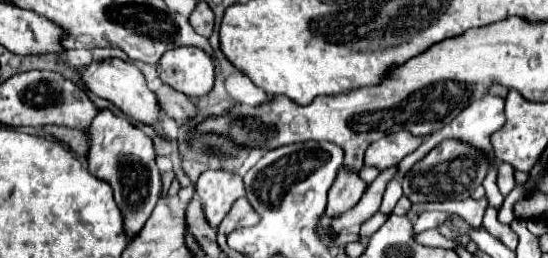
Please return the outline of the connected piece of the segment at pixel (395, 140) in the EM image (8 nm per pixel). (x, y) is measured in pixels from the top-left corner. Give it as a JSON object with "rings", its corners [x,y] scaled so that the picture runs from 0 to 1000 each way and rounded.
{"rings":[[[719,508],[668,578],[664,640],[682,640],[690,655],[723,647],[741,601],[755,593],[774,554],[774,539],[777,531],[759,531],[745,508]]]}

